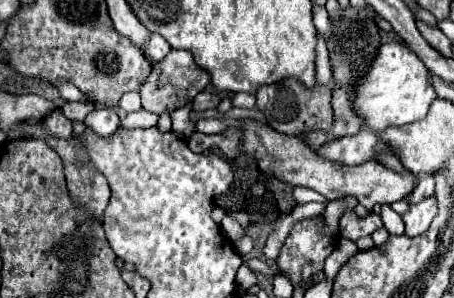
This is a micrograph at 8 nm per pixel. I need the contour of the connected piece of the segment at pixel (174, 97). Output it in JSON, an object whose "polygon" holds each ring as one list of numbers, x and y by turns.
{"polygon":[[170,50,168,56,152,66,152,72,142,82,138,94,142,100,142,108,154,112,154,114,172,114,176,108,186,106,190,100,196,98,198,92,202,92,210,84,210,76,206,70,194,64,194,58,188,50]]}

